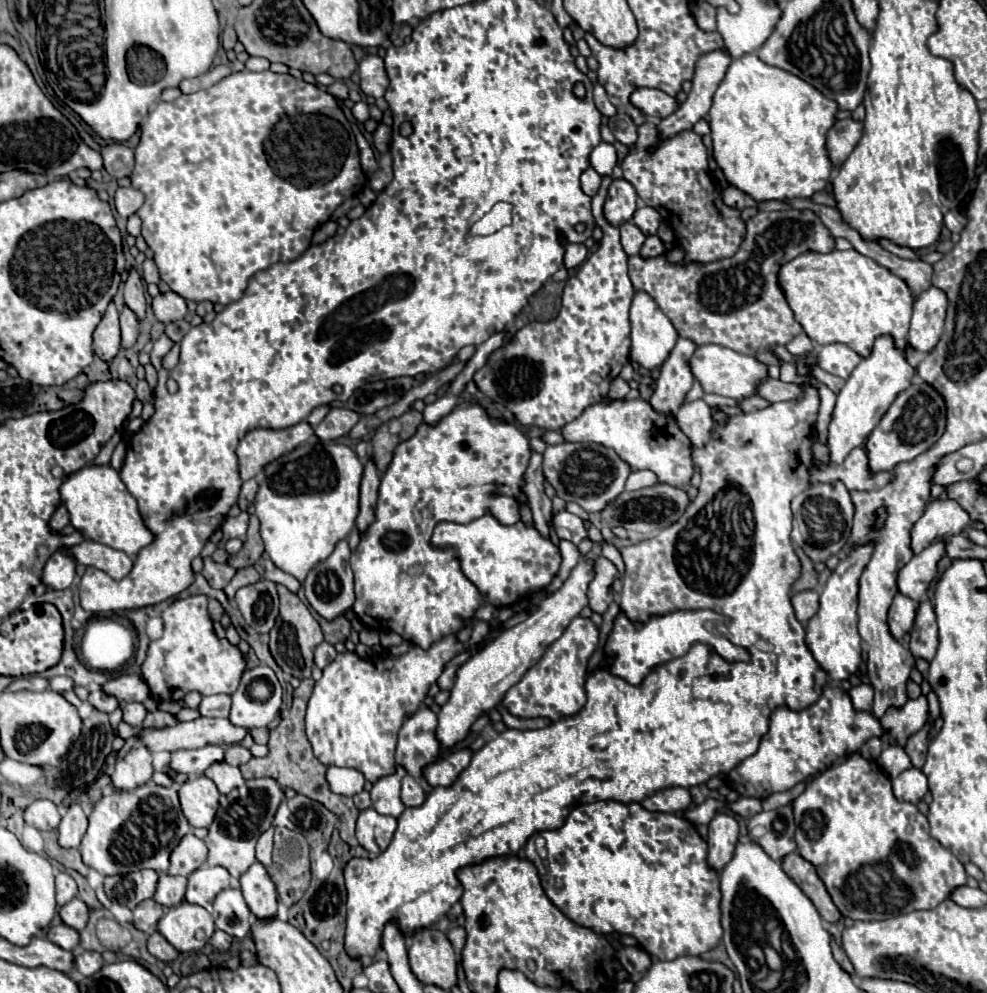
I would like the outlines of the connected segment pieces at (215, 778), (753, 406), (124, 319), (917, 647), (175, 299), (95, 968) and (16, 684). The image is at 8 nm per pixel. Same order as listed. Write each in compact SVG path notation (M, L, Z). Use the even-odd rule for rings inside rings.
M226 762L212 764L204 774L216 784L220 794L229 794L230 790L243 786L245 782L242 774L240 774L240 768L230 766Z
M752 396L748 400L742 400L742 410L744 412L756 412L756 410L762 410L762 408L768 408L770 402L760 398L760 396Z
M124 308L120 312L120 328L122 328L122 348L132 348L136 344L138 330L140 330L140 322L132 310Z
M922 602L916 612L916 622L910 632L910 652L914 658L932 660L938 648L938 626L936 614L930 602Z
M170 290L166 294L158 294L152 300L152 308L154 308L156 318L160 322L168 324L168 322L184 318L184 314L186 314L186 300L182 296L178 296L176 292Z
M78 952L74 958L74 966L84 976L94 976L104 966L100 952Z
M28 676L28 678L20 678L20 680L14 680L10 686L10 690L30 690L30 692L42 692L48 688L48 678L44 676Z

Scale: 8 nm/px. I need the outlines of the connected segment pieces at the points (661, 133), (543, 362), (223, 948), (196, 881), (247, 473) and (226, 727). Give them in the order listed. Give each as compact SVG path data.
M714 50L704 54L696 64L696 74L692 80L692 90L686 98L686 102L668 118L662 118L658 122L658 138L670 140L672 136L680 134L682 130L692 128L698 120L706 118L708 108L712 106L712 96L724 78L724 72L728 70L728 64L732 58L724 54L722 50Z
M610 176L602 177L600 190L592 198L592 212L604 238L598 250L566 280L558 316L550 322L526 324L474 374L476 386L494 402L508 406L520 424L536 424L544 430L564 428L588 406L608 396L610 382L628 362L628 312L634 288L628 278L628 256L620 248L620 232L614 224L604 220L602 212L611 182Z
M216 930L210 942L212 942L212 946L214 946L218 952L228 952L230 946L232 946L232 936L228 936L228 934L222 932L222 930Z
M202 866L188 876L186 900L190 904L212 910L212 900L218 892L230 886L230 874L222 866Z
M300 422L296 426L284 430L266 430L258 428L248 432L236 450L240 462L240 478L250 480L264 470L272 460L296 450L314 434L308 422Z
M198 718L192 722L180 722L172 728L140 730L142 742L150 752L174 752L180 748L202 748L206 744L232 746L242 742L246 734L246 728L236 728L228 718Z

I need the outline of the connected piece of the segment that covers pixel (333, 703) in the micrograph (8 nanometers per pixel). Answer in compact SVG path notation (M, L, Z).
M446 636L428 650L412 646L398 657L362 660L354 652L338 654L338 658L322 670L324 676L316 682L306 710L306 734L314 756L326 766L356 768L370 782L392 774L396 740L404 720L420 708L444 664L462 652L462 648L456 636Z

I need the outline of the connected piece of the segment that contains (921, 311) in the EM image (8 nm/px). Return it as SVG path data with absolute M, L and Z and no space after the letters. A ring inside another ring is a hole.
M930 286L916 298L908 332L908 344L914 350L930 352L936 346L944 328L946 308L948 298L936 286Z

